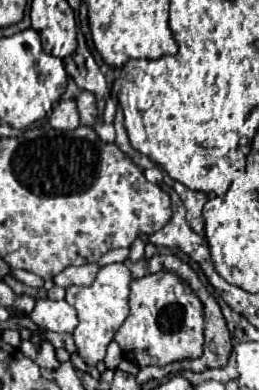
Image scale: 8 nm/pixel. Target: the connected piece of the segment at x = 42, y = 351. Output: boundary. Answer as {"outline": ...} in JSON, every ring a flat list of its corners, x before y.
{"outline":[[42,341,42,343,40,343,36,363,38,363,40,367,46,367,48,371,52,371,52,369,58,367,58,361,56,361,56,357,54,357,54,347,52,347,48,341]]}

